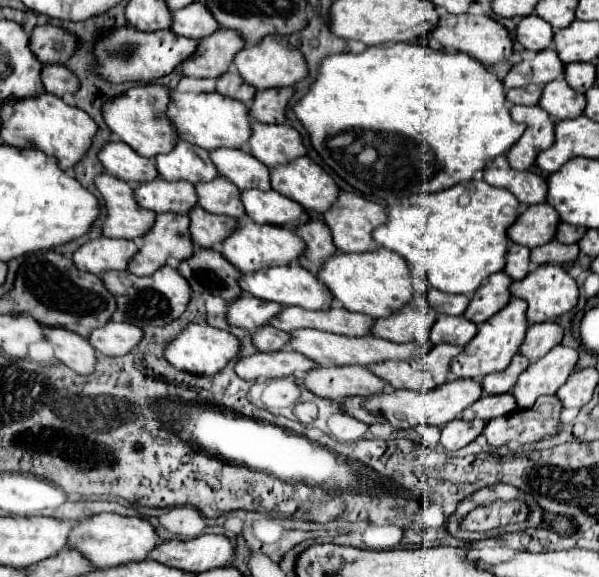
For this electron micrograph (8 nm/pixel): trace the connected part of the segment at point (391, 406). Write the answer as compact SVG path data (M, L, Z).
M454 379L448 381L432 391L390 391L384 395L372 395L372 397L350 397L344 403L344 409L348 415L374 425L374 423L390 423L394 427L400 429L410 429L410 427L418 427L420 423L430 423L430 425L438 425L444 427L446 423L458 419L462 415L464 409L468 409L468 405L472 405L474 401L478 401L482 397L482 385L474 379Z

